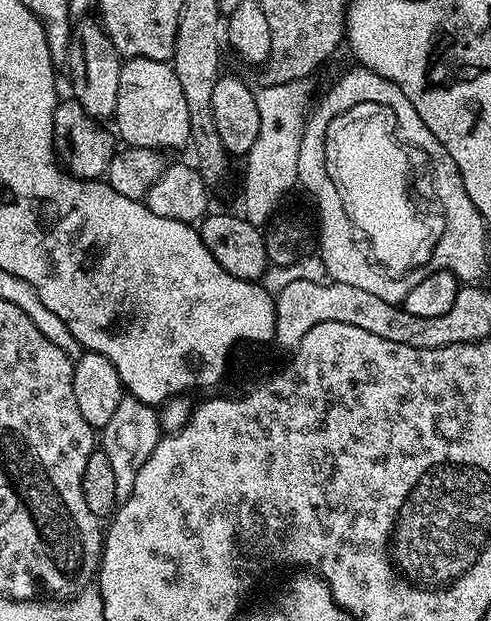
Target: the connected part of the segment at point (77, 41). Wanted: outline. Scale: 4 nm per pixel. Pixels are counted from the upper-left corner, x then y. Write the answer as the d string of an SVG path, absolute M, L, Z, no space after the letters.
M85 18L75 25L72 41L68 47L68 80L72 83L71 99L77 100L95 120L101 122L115 117L116 103L118 102L118 74L122 57L114 42L104 32L99 19Z

